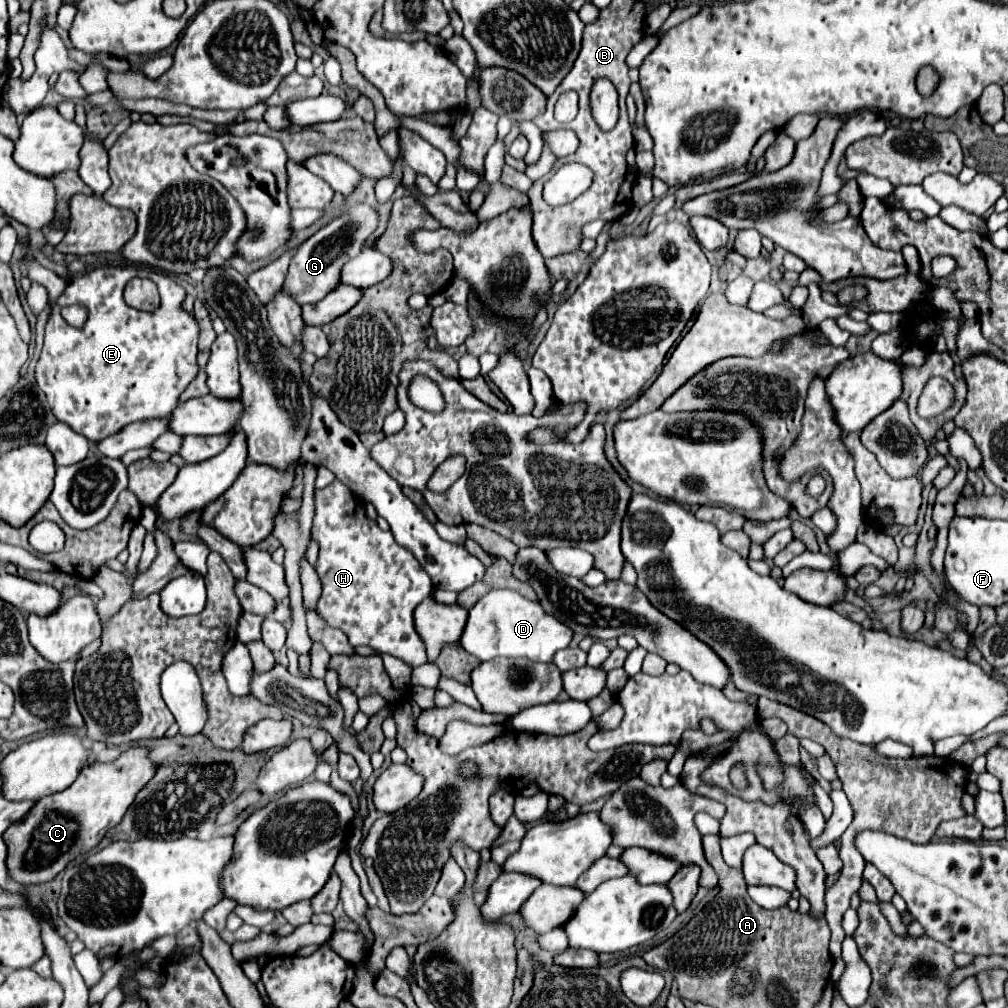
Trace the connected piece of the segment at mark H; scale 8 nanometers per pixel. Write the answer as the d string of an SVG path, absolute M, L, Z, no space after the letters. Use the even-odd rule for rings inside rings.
M334 480L330 486L322 490L314 490L314 502L316 502L316 514L312 522L312 538L320 546L318 556L318 576L322 582L322 596L318 604L318 614L330 622L332 628L342 630L352 646L370 646L378 654L390 654L400 658L402 662L410 664L412 668L426 664L426 648L420 640L418 632L412 624L412 612L424 596L432 592L430 576L424 572L420 562L416 562L414 554L398 544L392 536L392 532L384 532L378 528L374 520L366 516L364 502L358 500L348 486L344 486L340 480Z

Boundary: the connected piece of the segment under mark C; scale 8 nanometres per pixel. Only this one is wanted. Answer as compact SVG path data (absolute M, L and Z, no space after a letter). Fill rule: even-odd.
M130 748L114 762L84 766L66 790L38 800L26 814L26 820L12 824L4 832L4 842L8 846L6 868L10 878L22 886L44 884L62 872L70 860L90 852L102 840L110 822L116 826L122 820L136 792L144 788L156 770L146 754L146 748Z

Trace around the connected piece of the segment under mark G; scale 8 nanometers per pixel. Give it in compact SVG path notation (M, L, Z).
M356 206L356 208L350 208L344 216L326 224L322 230L318 230L306 242L302 242L290 262L290 270L288 270L288 276L284 282L286 290L296 298L296 302L298 304L314 304L314 302L322 300L332 288L336 288L338 278L340 278L340 268L350 258L360 254L366 238L372 234L376 224L378 224L378 216L372 208Z

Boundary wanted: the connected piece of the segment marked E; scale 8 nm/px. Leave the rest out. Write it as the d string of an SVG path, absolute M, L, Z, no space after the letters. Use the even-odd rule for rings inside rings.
M102 266L94 268L88 274L74 276L64 294L58 298L44 334L44 348L36 362L36 382L40 390L46 394L48 404L56 420L68 424L74 432L80 432L92 442L98 442L110 434L116 434L130 422L166 418L168 412L178 404L178 396L186 390L186 386L198 376L198 334L200 326L192 312L184 310L186 290L170 276L162 272L154 272L150 268L138 266ZM142 276L150 278L160 292L160 306L154 312L142 312L126 306L122 298L122 290L128 280ZM80 304L88 308L88 320L82 328L70 326L62 316L62 306Z

